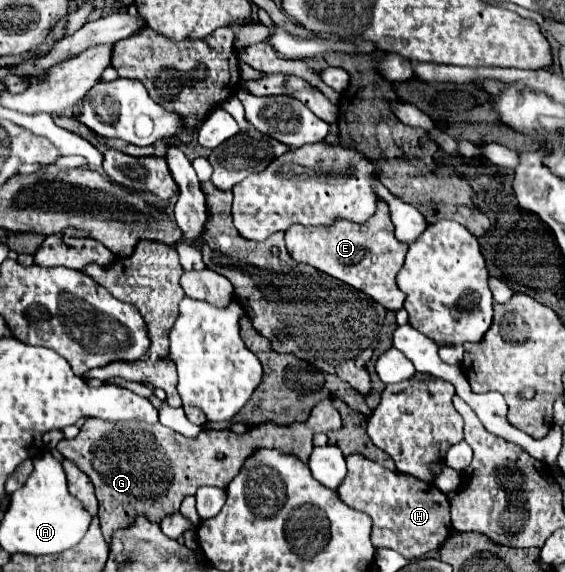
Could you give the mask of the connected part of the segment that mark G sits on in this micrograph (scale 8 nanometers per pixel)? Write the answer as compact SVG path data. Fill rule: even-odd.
M325 398L313 408L307 422L289 424L289 426L273 426L269 422L269 426L255 426L247 434L235 434L231 430L207 430L207 432L201 432L197 438L185 438L185 436L177 434L175 430L171 430L163 424L147 424L147 422L139 422L139 420L133 420L133 422L105 422L101 418L89 418L85 422L85 426L81 428L79 436L71 438L71 440L63 438L57 444L57 450L63 454L63 458L73 460L93 482L95 494L97 494L97 500L99 500L97 518L99 518L99 524L101 524L101 532L103 532L103 536L109 544L109 538L111 538L113 530L125 528L127 522L137 514L143 514L149 520L157 522L157 518L163 518L171 512L177 512L183 498L189 496L189 494L195 494L197 488L201 488L201 486L217 486L217 488L225 490L227 484L239 474L245 458L249 454L253 454L253 450L257 450L261 446L277 448L281 452L295 454L297 458L301 458L301 462L307 462L309 454L313 450L313 444L311 444L313 434L315 432L339 430L339 428L341 428L341 416L333 408L331 400Z

